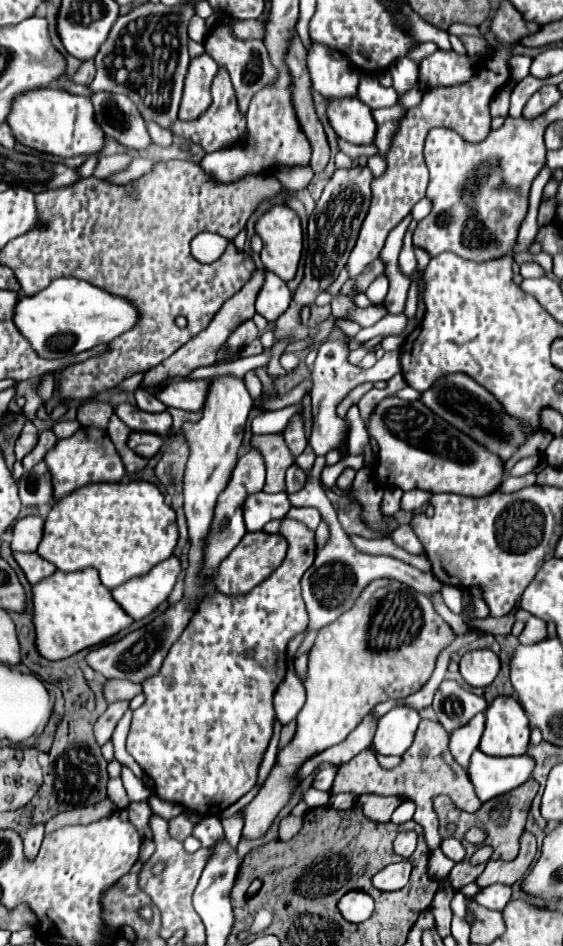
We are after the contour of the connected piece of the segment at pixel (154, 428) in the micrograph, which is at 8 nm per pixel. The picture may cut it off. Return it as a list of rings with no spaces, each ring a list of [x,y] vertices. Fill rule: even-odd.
[[[119,403],[115,415],[133,431],[151,431],[163,435],[172,425],[172,417],[168,411],[163,413],[145,413],[129,403]]]

